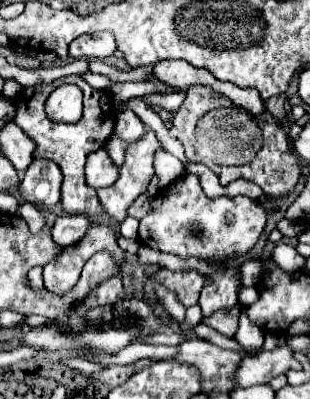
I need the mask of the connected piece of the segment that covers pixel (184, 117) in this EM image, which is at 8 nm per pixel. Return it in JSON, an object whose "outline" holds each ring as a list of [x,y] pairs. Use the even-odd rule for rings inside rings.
{"outline":[[[190,86],[190,90],[186,92],[184,104],[172,118],[172,124],[178,130],[176,138],[182,142],[184,154],[190,162],[202,162],[202,156],[194,152],[194,124],[198,124],[198,120],[202,120],[206,112],[210,112],[212,108],[218,108],[217,100],[218,94],[210,88]]]}

